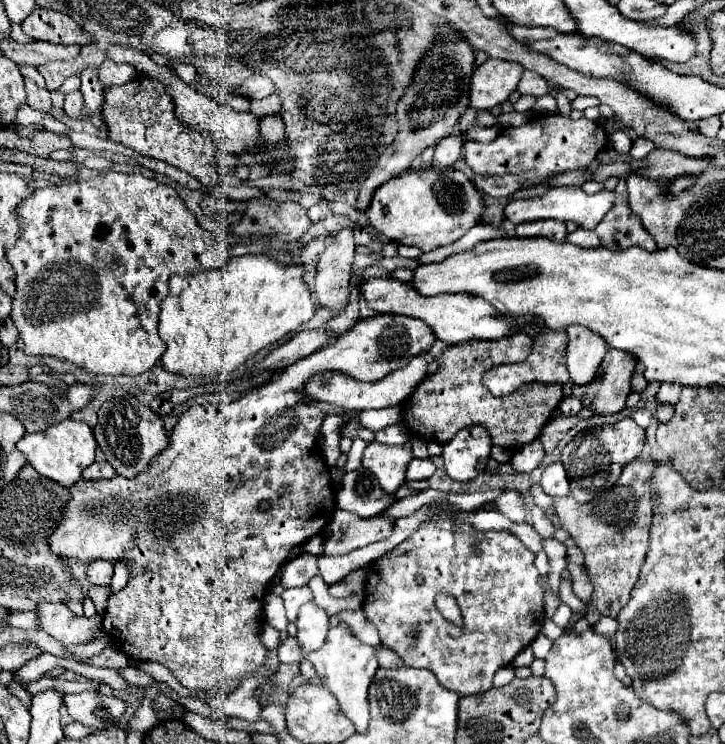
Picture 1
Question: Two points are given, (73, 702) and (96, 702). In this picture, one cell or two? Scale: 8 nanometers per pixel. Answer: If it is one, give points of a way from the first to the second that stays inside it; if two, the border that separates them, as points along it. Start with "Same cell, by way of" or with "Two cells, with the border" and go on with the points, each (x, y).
Same cell, by way of (90, 705)

